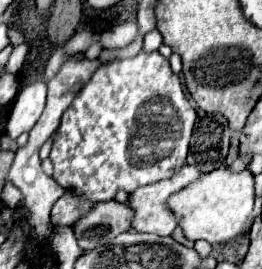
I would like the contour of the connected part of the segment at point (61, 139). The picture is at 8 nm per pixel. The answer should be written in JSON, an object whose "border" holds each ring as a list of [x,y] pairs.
{"border":[[[140,52],[134,58],[102,64],[88,84],[74,96],[62,122],[54,132],[50,160],[54,164],[54,180],[90,202],[108,202],[118,190],[132,192],[140,186],[170,178],[186,164],[188,142],[196,122],[196,110],[182,92],[180,78],[170,70],[168,60],[160,52]]]}

